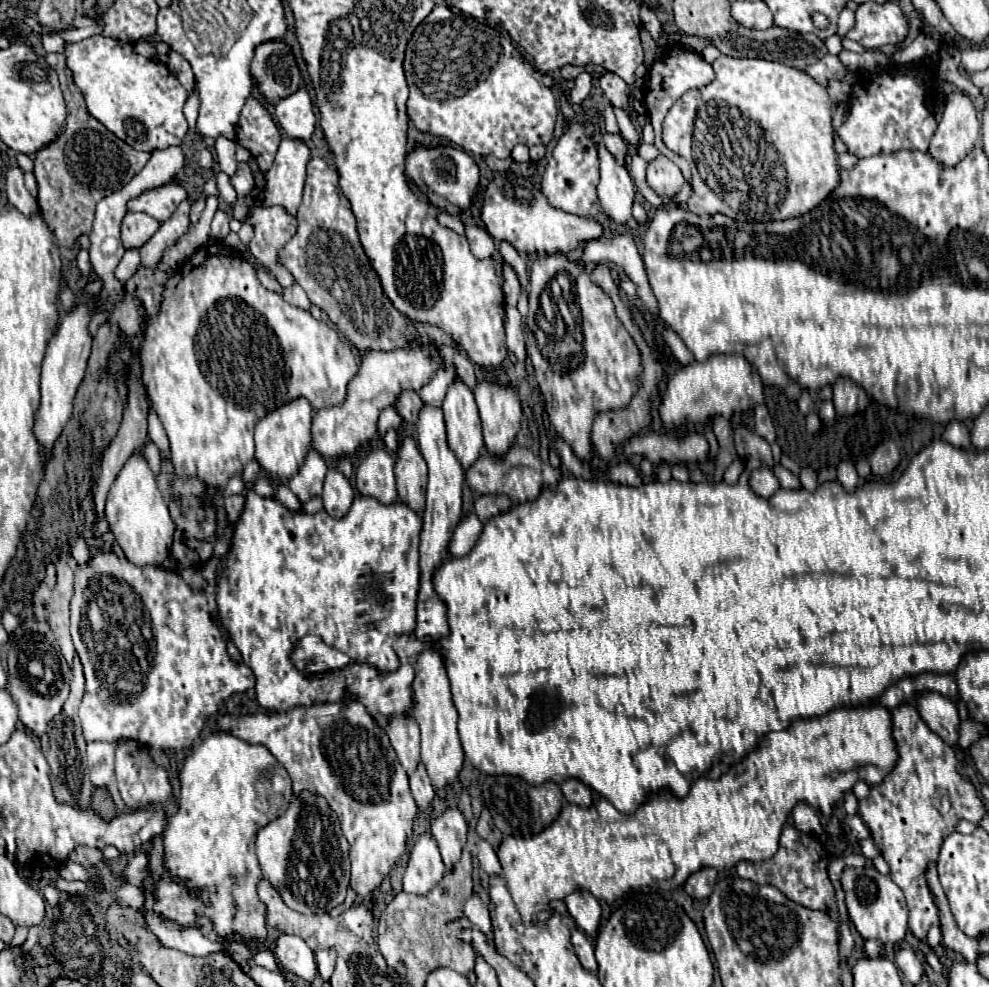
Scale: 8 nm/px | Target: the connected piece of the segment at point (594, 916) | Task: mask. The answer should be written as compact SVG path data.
M576 890L576 892L572 892L564 900L564 904L568 906L568 910L570 910L572 918L576 920L578 928L586 936L594 936L596 930L598 930L598 924L600 924L600 916L602 916L602 910L600 910L598 900L590 892Z

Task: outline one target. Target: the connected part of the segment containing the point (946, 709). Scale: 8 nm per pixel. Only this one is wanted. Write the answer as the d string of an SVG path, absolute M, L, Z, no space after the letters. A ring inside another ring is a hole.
M924 690L918 694L916 708L920 712L920 718L932 732L936 732L946 744L956 746L960 718L958 718L958 708L950 698L938 692Z

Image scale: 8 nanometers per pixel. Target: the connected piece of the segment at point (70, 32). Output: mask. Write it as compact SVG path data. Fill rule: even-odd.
M94 22L93 25L83 28L71 28L62 30L58 34L66 42L75 43L82 41L83 39L89 38L93 35L100 35L102 28Z

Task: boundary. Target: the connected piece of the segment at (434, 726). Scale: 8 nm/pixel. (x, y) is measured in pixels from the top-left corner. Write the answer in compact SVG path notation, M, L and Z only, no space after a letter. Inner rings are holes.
M424 650L418 656L418 678L414 680L414 718L420 726L422 762L430 776L432 788L438 796L446 796L458 780L458 772L464 762L464 752L456 730L458 714L452 704L450 684L446 678L446 670L442 666L442 654L438 654L436 650Z

